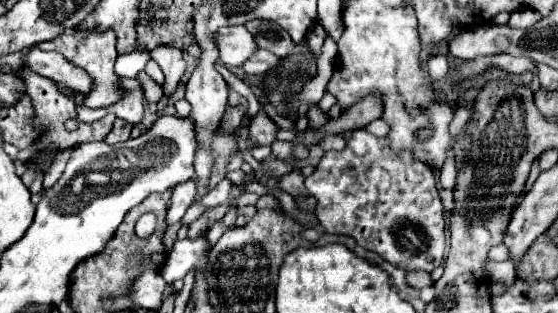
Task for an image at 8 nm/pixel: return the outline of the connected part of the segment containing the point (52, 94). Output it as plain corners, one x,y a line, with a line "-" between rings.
25,67
19,69
17,73
25,85
27,85
27,95
31,97
33,101
33,109
35,109
35,117
33,117
33,127
39,129
39,135
35,139
35,151
33,155
39,155
47,149
55,149
55,151
61,151
61,149
73,149
73,147
79,147
83,143
91,143
91,141
105,141
105,137
109,135
111,127
113,127
113,121
115,121
115,115
105,115
103,119
95,121
95,123
77,123
77,129
75,131
67,131
65,129
65,121
67,119
77,119
77,113
75,113
75,105
73,105
73,99
71,97
65,97
59,89
57,89
57,83
53,79
45,79
41,75
33,75
33,71
25,71

